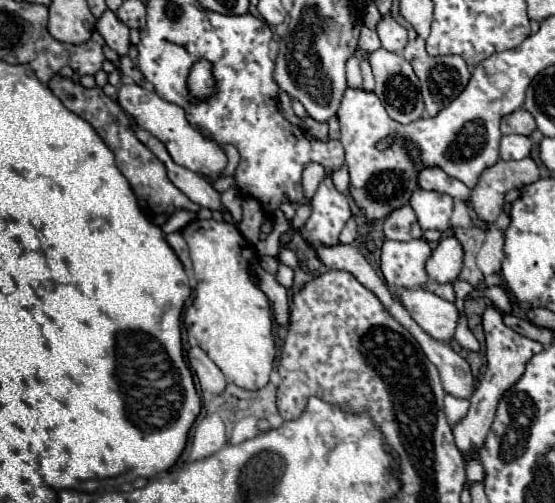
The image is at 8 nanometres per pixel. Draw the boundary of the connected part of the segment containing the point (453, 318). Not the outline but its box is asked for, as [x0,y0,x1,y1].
[399,289,459,341]

